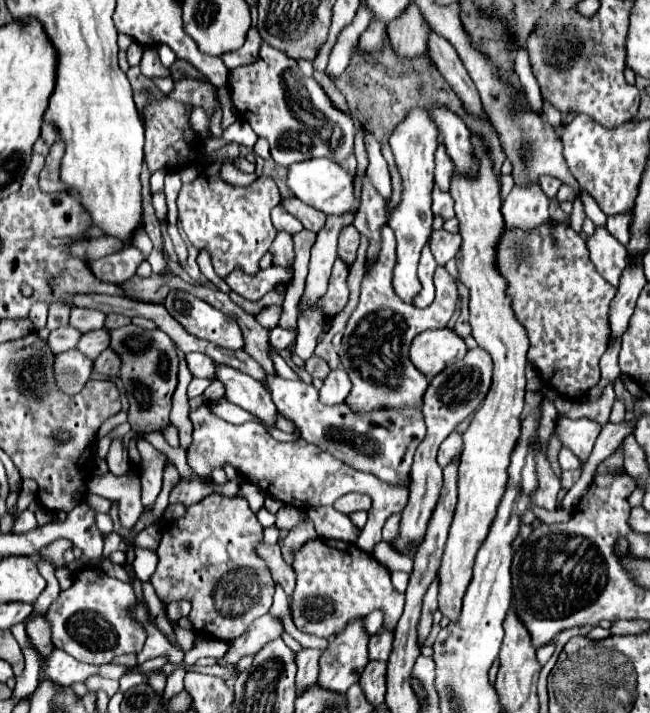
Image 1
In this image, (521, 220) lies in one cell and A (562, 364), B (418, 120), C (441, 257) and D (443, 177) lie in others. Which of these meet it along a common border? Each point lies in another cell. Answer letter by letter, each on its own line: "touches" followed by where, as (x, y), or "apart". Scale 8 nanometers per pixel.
A: touches (527, 231)
B: apart
C: apart
D: apart

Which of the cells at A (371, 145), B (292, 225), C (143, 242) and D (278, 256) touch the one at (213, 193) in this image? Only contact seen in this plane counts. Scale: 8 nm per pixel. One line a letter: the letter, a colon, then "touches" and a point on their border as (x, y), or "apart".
A: apart
B: touches (271, 219)
C: apart
D: touches (272, 241)

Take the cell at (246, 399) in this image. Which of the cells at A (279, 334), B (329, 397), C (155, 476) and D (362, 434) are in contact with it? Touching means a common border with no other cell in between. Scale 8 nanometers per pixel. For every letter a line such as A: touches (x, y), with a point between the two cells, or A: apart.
A: apart
B: apart
C: apart
D: touches (272, 399)

